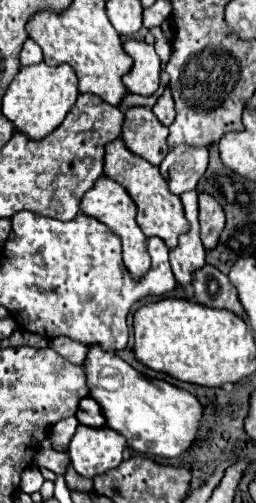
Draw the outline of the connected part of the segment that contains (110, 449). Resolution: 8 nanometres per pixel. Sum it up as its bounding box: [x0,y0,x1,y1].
[70,424,126,478]

